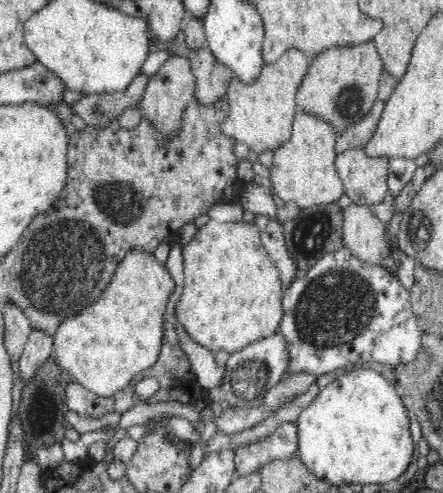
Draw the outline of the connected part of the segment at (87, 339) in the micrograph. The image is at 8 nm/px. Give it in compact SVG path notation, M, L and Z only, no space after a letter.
M130 248L128 252L124 254L124 258L118 262L116 270L112 274L112 278L108 281L108 286L104 288L104 292L100 294L93 301L92 304L82 308L76 316L65 317L60 322L60 326L57 328L57 332L53 335L53 357L57 361L58 366L62 368L64 372L70 374L73 380L85 386L96 397L112 397L117 394L118 391L126 387L137 374L150 369L158 360L158 356L161 354L161 341L164 338L164 320L167 318L167 311L170 309L168 306L168 300L170 300L170 294L174 292L174 281L168 273L168 269L162 263L160 263L152 252L144 252L142 248Z

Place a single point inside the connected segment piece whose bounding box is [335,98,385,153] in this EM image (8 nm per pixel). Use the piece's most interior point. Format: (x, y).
(358, 135)

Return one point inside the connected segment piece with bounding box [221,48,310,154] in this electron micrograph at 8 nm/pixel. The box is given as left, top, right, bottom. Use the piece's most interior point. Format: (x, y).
(260, 115)

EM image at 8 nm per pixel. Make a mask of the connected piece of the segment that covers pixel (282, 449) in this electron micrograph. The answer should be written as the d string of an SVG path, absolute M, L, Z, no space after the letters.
M283 422L267 439L238 447L235 456L235 476L250 475L264 464L274 459L286 460L296 452L296 422Z

